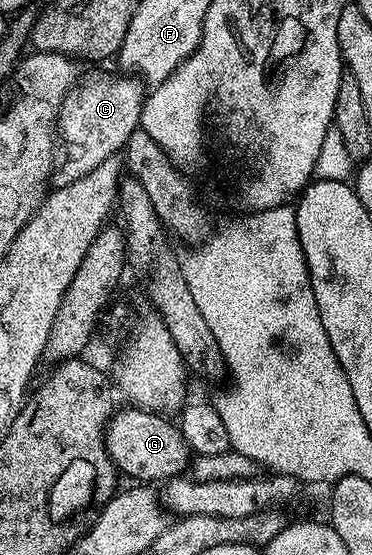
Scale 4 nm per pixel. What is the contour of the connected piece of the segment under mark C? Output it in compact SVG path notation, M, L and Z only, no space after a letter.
M94 72L71 91L58 111L57 135L70 144L70 161L62 168L62 180L69 182L84 178L110 156L120 152L120 148L131 143L135 132L142 123L143 85L130 80L117 80L110 72Z

